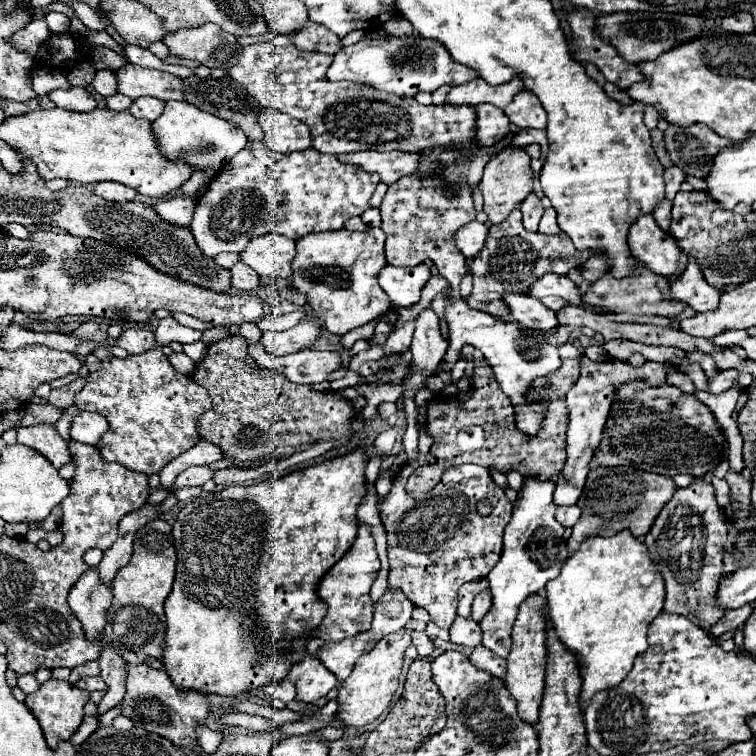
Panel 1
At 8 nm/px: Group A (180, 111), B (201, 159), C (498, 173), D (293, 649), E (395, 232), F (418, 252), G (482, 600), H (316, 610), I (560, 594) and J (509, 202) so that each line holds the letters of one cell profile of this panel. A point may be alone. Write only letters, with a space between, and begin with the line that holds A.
A B
C J
D H
E F
G
I

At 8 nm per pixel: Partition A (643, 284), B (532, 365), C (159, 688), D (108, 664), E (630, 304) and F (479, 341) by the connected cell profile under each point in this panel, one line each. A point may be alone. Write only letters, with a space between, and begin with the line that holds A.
A E
B F
C
D

